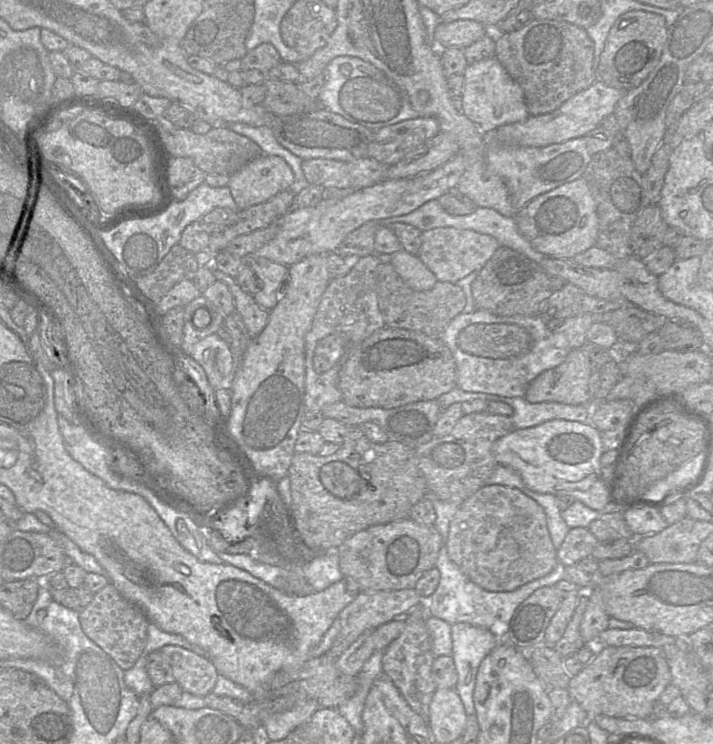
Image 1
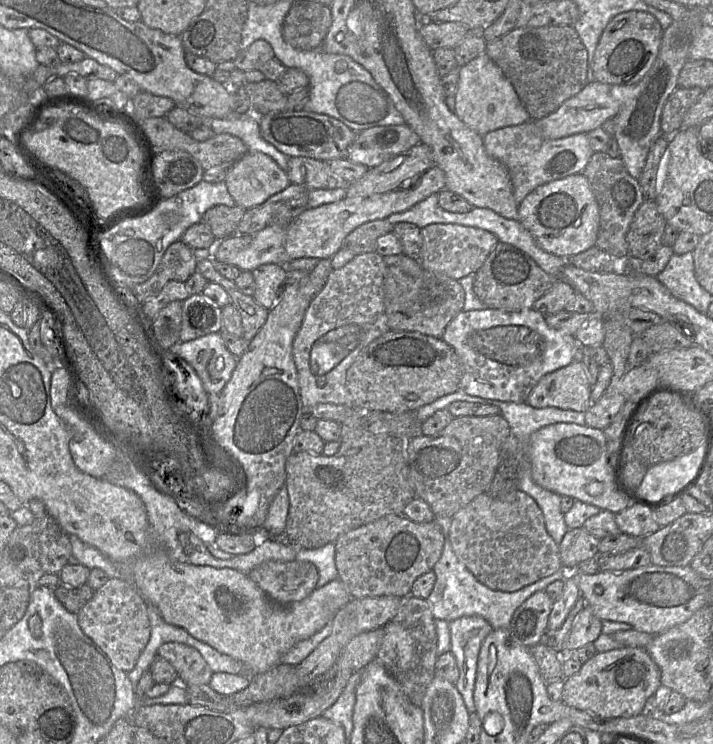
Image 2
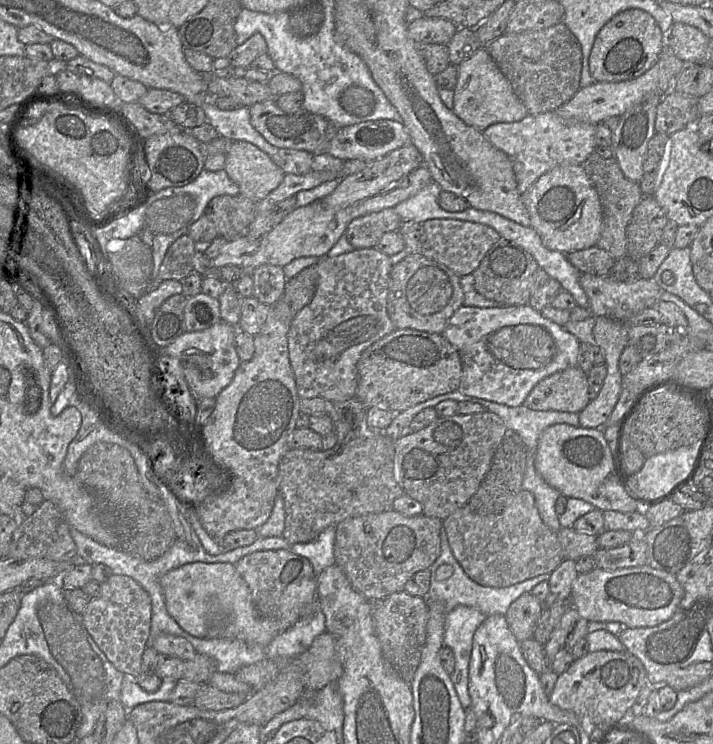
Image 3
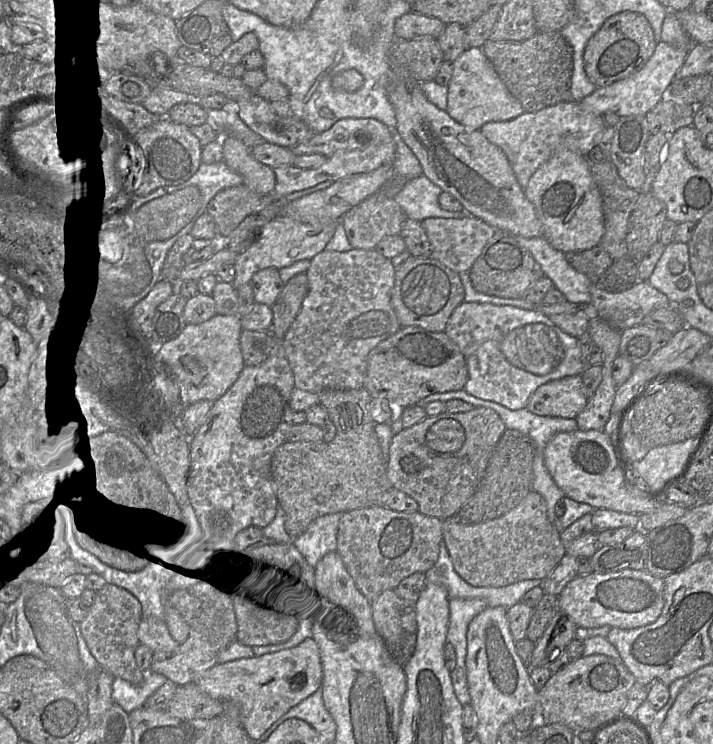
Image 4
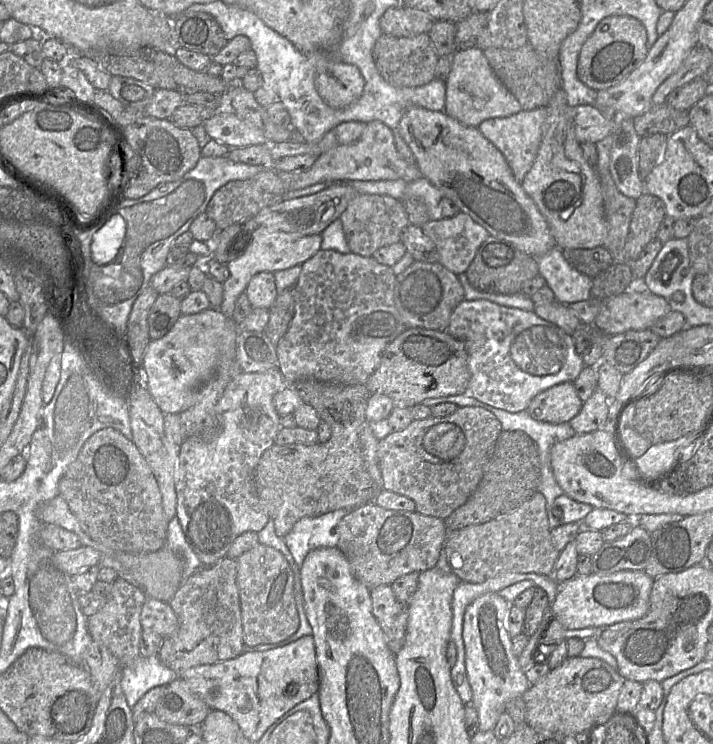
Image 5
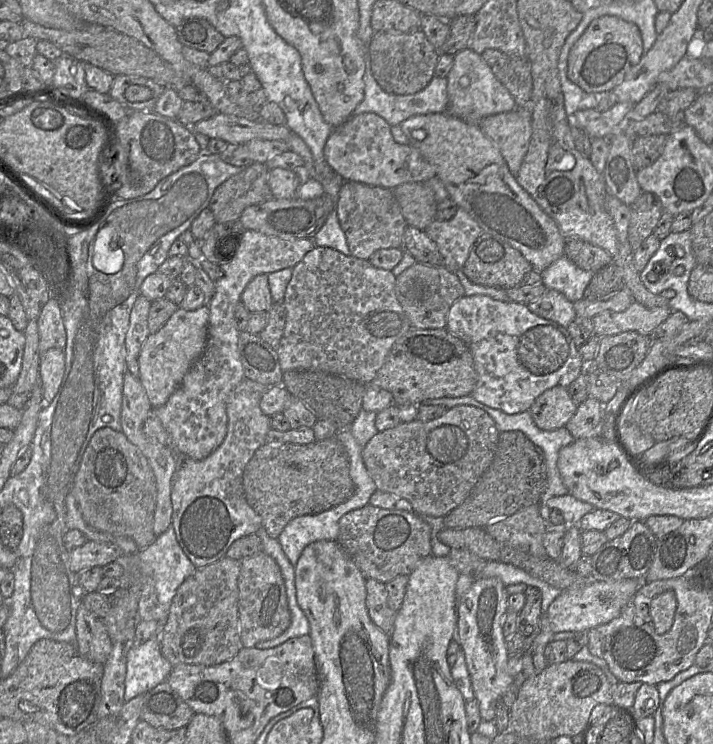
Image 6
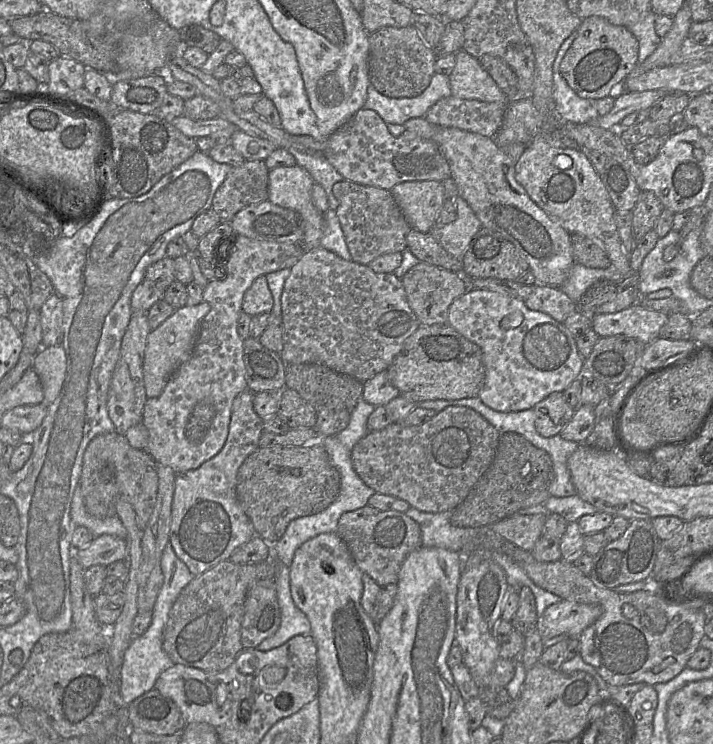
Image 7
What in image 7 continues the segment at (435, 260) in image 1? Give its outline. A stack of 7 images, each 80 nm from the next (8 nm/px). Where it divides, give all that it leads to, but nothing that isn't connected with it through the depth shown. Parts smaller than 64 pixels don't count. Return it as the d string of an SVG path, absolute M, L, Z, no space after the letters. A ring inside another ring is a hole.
M457 195L454 203L457 209L456 220L443 226L435 225L429 233L448 253L462 261L469 243L482 224L462 197Z

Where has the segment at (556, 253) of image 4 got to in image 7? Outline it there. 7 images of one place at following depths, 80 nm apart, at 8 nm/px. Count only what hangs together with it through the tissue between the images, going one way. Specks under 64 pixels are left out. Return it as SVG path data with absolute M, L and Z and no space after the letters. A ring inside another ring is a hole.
M574 263L560 289L576 303L596 281L610 280L612 282L619 282L622 278L611 264L607 268L590 268Z

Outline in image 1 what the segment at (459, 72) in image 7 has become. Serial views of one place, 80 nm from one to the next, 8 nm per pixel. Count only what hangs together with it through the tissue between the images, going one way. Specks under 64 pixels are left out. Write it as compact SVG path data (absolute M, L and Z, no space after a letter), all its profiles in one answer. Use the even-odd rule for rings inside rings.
M485 58L469 64L464 73L464 86L461 94L461 112L470 119L482 133L488 133L501 125L525 120L530 116L524 92L502 64L495 58Z

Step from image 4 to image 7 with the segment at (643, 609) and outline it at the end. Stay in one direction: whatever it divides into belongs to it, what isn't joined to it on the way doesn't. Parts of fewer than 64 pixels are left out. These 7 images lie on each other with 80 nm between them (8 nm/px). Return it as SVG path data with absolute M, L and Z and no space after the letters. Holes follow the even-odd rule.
M561 600L545 609L537 619L536 628L542 642L560 634L580 636L601 614L598 605Z

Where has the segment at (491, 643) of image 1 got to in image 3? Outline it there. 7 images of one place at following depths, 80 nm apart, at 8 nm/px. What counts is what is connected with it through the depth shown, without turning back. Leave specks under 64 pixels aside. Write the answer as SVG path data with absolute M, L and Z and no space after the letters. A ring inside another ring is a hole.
M461 605L452 609L445 617L444 646L449 647L455 657L455 668L450 678L464 709L471 707L469 662L473 635L486 617L474 608Z

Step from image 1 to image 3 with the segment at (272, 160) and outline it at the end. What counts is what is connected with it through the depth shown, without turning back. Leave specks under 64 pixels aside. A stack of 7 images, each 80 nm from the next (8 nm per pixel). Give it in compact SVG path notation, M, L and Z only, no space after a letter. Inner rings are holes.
M231 141L225 157L227 175L238 186L241 195L254 201L262 200L272 190L277 188L285 176L285 172L272 161L268 154L249 142Z

